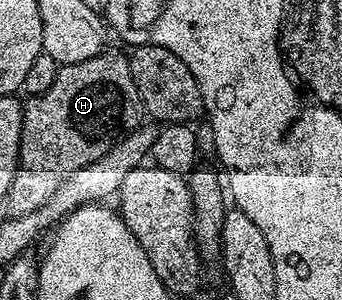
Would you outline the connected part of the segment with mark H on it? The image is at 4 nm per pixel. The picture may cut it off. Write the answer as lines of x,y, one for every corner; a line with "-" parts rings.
102,52
82,64
60,66
46,92
23,103
20,164
34,172
67,176
98,160
114,140
141,125
142,107
125,55

